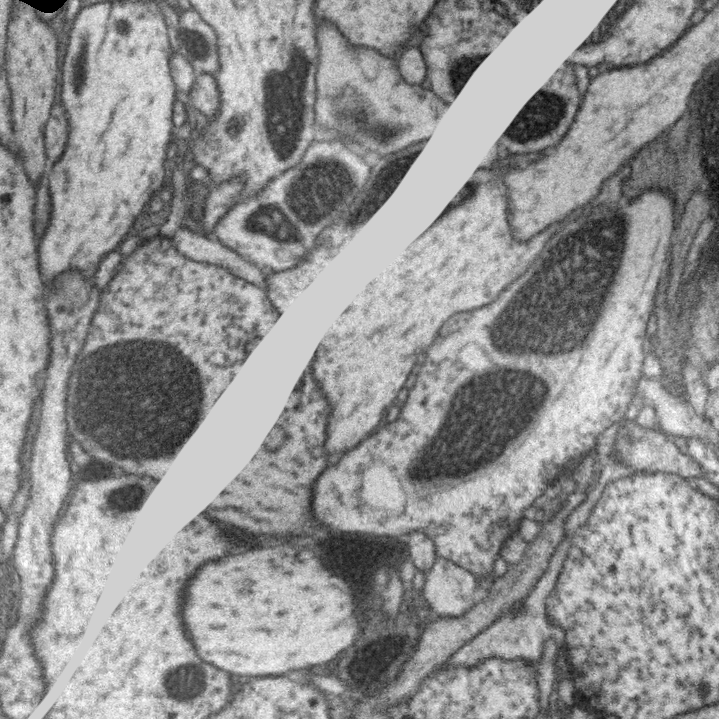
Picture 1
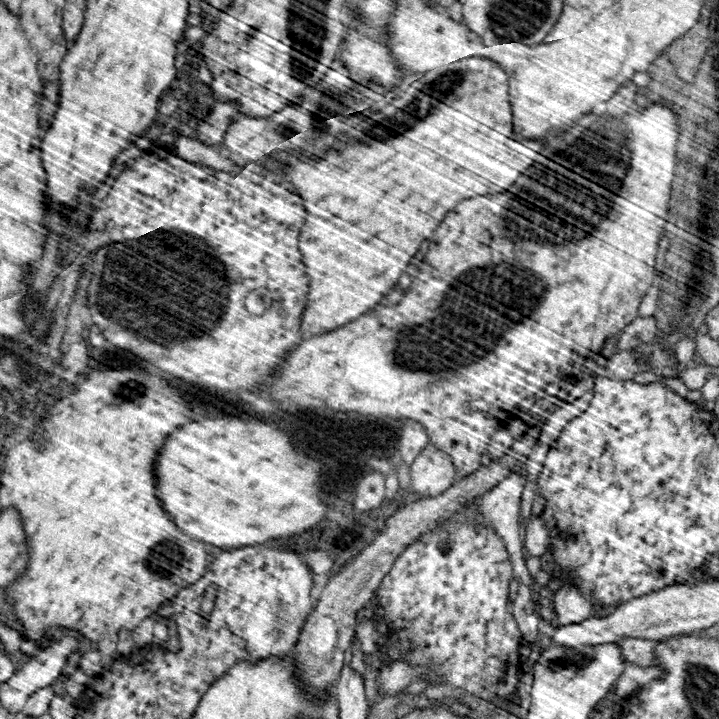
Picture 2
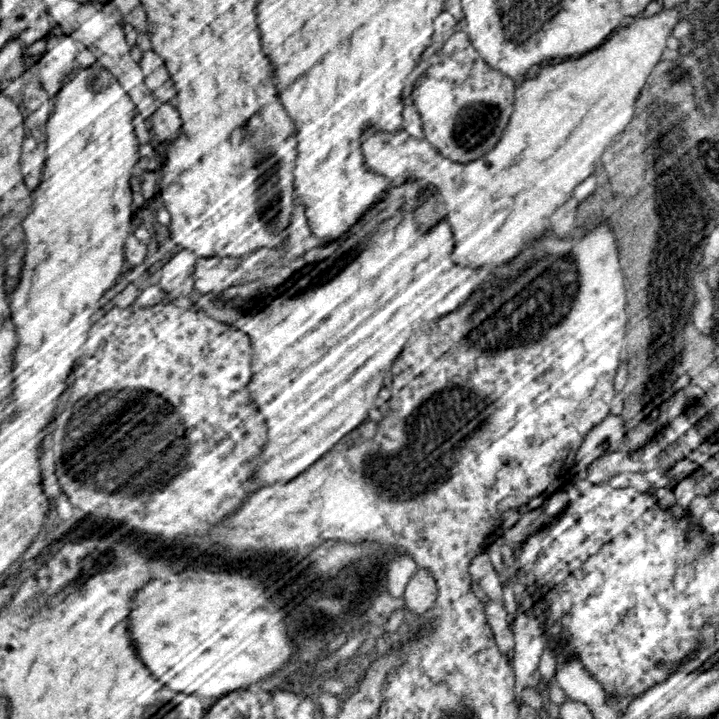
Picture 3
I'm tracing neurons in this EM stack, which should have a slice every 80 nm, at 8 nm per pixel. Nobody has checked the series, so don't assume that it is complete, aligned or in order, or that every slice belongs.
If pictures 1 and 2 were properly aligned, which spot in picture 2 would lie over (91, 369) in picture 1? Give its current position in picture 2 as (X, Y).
(122, 257)

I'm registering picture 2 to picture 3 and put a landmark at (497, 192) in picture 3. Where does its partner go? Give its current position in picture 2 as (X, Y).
(557, 78)

